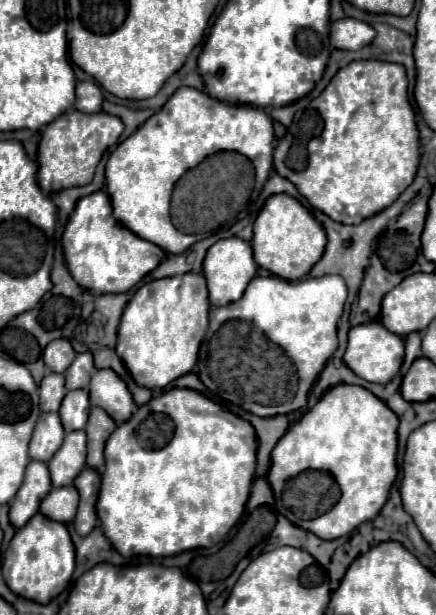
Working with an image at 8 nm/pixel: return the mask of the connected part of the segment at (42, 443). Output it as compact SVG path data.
M44 412L38 418L36 430L30 440L30 458L48 462L64 440L64 428L58 412Z

